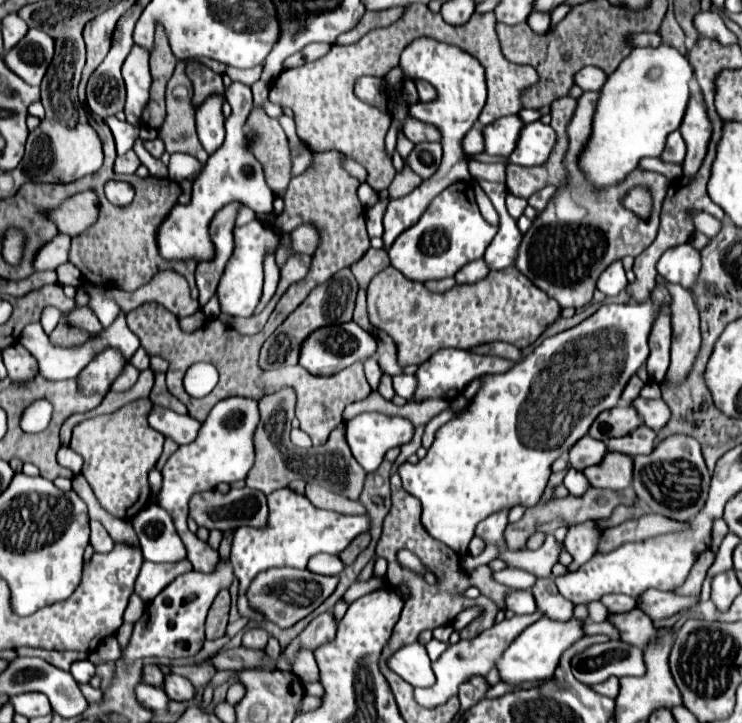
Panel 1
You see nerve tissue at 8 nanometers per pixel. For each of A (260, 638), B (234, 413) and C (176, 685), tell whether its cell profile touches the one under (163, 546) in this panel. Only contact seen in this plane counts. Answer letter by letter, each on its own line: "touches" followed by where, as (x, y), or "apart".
A: apart
B: touches (174, 527)
C: apart

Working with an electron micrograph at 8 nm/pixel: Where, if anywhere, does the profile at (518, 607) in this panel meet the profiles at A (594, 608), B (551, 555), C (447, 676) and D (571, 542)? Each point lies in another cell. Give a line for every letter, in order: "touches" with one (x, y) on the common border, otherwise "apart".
A: apart
B: apart
C: touches (525, 613)
D: apart

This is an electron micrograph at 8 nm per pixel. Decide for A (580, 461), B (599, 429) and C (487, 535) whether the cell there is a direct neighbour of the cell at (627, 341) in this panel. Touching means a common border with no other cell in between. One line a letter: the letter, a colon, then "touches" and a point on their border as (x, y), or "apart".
A: touches (574, 443)
B: touches (598, 414)
C: touches (486, 517)

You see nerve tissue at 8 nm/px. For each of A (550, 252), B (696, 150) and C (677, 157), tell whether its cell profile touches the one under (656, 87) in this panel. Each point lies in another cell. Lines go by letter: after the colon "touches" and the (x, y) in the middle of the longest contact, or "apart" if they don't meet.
A: touches (582, 149)
B: touches (684, 113)
C: touches (666, 140)

